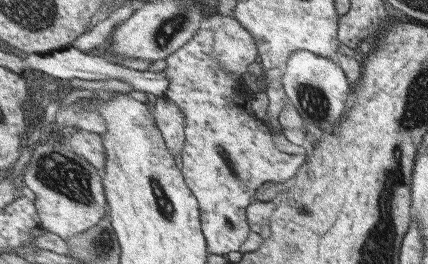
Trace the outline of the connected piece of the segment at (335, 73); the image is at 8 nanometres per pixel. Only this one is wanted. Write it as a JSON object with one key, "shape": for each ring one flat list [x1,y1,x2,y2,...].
{"shape":[[298,51,289,58,282,72,281,83,284,86,284,95,287,95,290,104,298,109,306,124,314,124,322,131,336,131,341,124,343,112,348,109,354,88,339,64,314,52]]}

